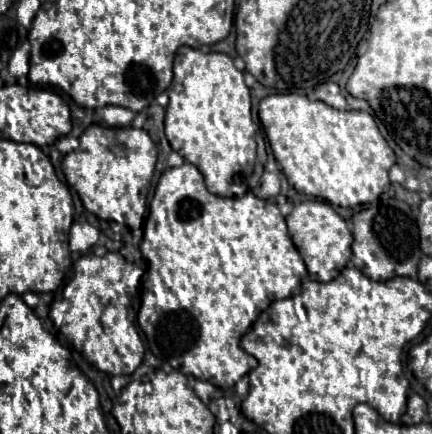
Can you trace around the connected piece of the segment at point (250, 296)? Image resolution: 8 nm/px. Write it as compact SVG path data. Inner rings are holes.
M186 162L178 168L168 168L160 176L144 223L140 252L148 267L141 285L137 323L146 334L148 348L184 374L212 382L218 388L234 386L258 364L254 356L240 348L240 338L264 308L274 300L294 296L302 278L308 276L304 260L288 236L284 216L274 202L260 200L252 192L242 198L210 194L200 170Z

